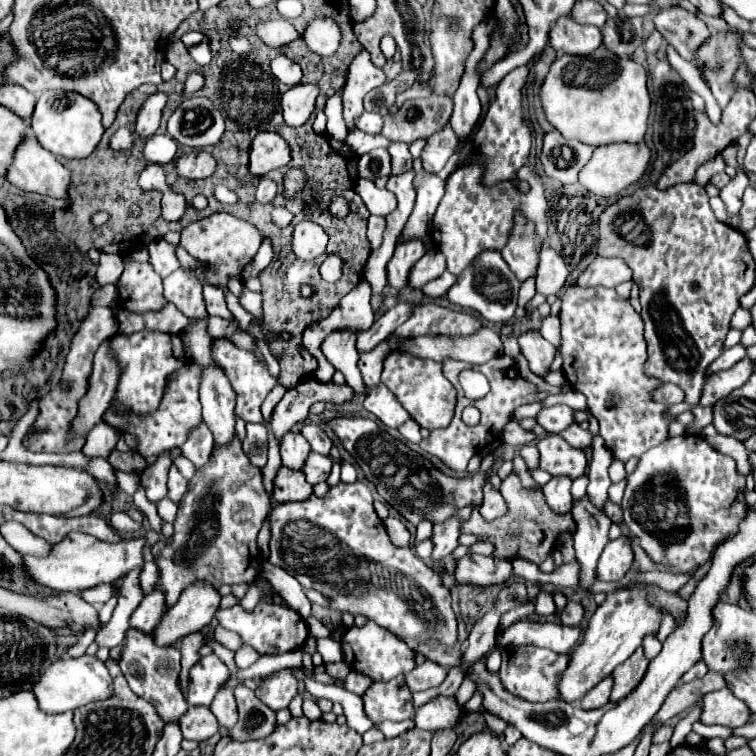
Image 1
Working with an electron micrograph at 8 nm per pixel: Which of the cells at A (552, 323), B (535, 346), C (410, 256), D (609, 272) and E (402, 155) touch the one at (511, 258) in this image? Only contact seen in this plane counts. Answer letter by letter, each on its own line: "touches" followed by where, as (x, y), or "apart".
A: apart
B: apart
C: apart
D: apart
E: apart

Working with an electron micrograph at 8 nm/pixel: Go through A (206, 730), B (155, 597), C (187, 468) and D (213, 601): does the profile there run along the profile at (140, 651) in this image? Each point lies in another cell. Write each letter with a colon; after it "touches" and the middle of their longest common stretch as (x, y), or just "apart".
A: touches (184, 714)
B: touches (141, 631)
C: apart
D: touches (159, 645)

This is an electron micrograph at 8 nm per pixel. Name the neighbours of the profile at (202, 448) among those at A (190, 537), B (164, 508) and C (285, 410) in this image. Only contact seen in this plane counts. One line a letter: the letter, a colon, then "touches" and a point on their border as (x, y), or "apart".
A: touches (208, 458)
B: apart
C: apart

